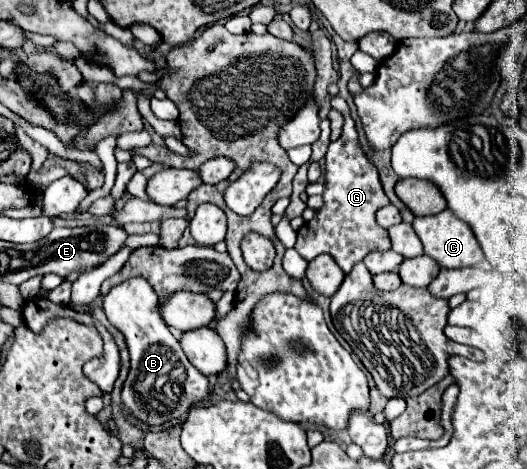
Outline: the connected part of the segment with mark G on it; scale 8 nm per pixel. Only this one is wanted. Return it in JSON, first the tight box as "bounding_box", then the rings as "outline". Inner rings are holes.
{"bounding_box":[294,96,390,272],"outline":[[[334,96],[332,108],[344,114],[344,128],[342,136],[328,146],[324,156],[324,204],[316,210],[316,216],[298,230],[298,242],[294,248],[304,260],[312,260],[318,254],[330,254],[344,272],[350,272],[352,266],[360,262],[368,252],[390,248],[388,232],[376,222],[376,210],[386,206],[390,200],[382,190],[376,166],[368,160],[358,142],[358,132],[354,128],[348,104],[340,96]]]}

